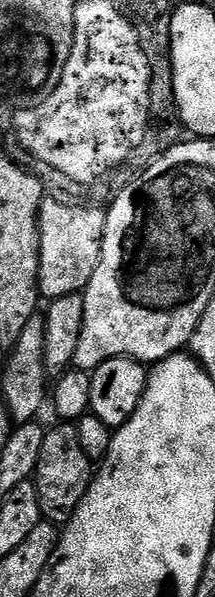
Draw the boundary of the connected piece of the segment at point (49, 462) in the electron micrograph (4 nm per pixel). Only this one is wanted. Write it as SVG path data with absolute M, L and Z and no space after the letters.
M63 421L58 425L60 427L47 431L45 445L41 445L41 457L35 466L33 482L37 489L43 519L56 525L66 525L73 513L77 513L89 489L93 478L93 460L85 457L85 449L81 449L75 423Z

